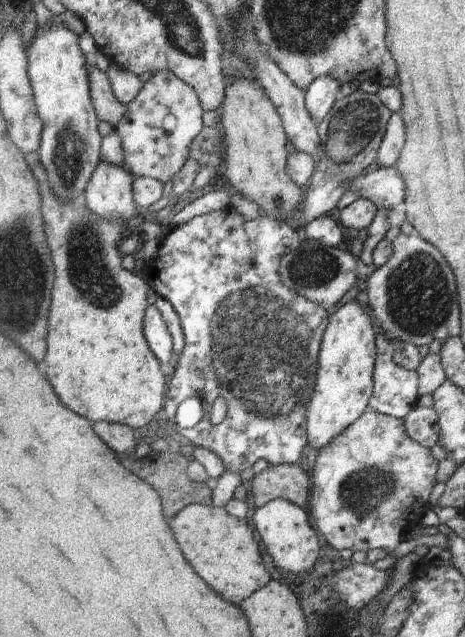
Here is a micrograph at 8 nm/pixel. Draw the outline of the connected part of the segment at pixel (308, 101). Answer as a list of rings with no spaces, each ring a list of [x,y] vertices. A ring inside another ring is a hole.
[[[330,76],[317,77],[304,90],[304,105],[313,122],[318,122],[329,112],[329,108],[336,101],[340,85]]]

